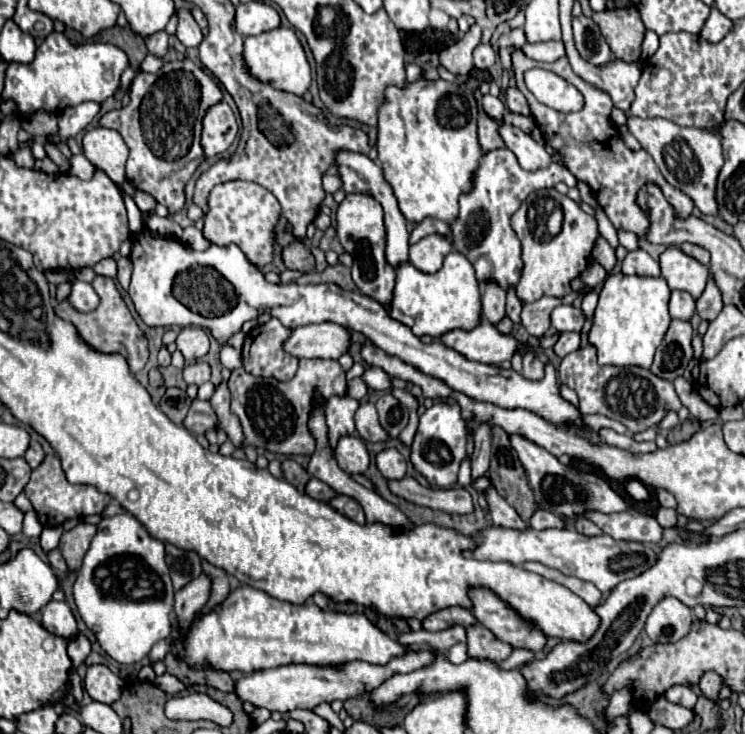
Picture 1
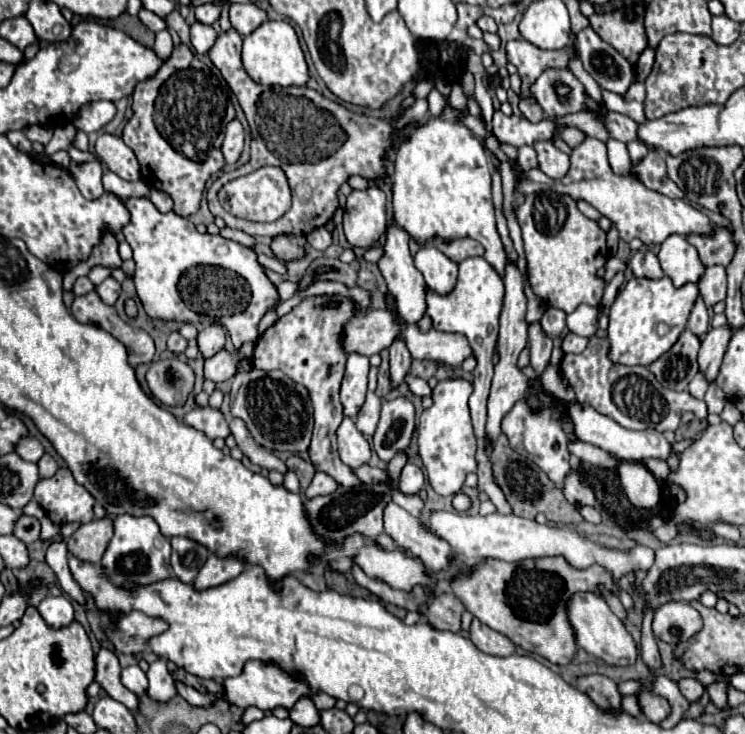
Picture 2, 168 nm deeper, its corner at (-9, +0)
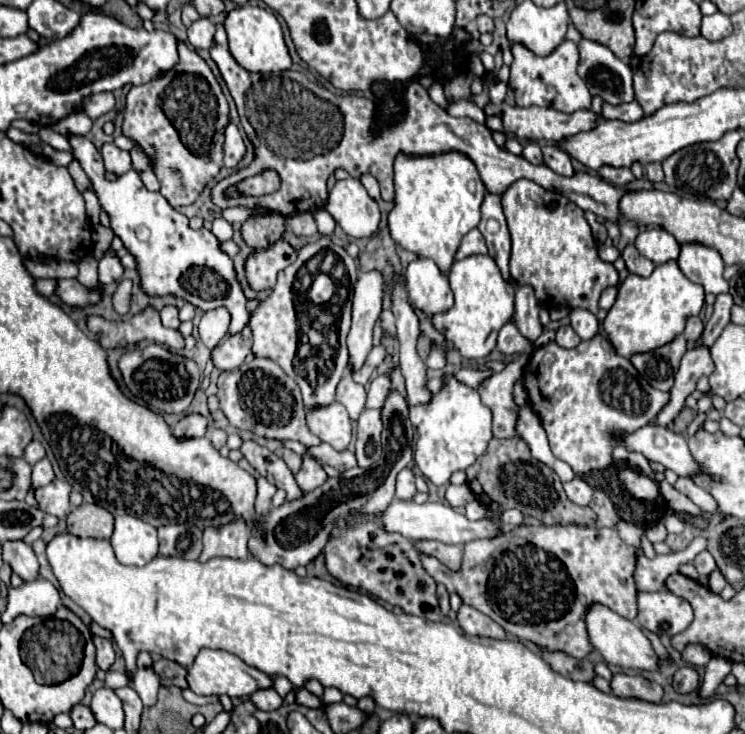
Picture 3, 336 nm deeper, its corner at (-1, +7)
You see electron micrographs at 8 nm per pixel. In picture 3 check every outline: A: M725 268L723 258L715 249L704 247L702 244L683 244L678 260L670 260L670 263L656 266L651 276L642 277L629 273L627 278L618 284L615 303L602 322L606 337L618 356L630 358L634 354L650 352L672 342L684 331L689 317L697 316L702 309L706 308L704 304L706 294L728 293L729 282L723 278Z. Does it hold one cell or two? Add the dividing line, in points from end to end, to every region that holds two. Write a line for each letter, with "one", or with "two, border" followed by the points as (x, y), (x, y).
A: two, border (676, 261), (680, 270), (689, 279), (698, 283), (705, 294)

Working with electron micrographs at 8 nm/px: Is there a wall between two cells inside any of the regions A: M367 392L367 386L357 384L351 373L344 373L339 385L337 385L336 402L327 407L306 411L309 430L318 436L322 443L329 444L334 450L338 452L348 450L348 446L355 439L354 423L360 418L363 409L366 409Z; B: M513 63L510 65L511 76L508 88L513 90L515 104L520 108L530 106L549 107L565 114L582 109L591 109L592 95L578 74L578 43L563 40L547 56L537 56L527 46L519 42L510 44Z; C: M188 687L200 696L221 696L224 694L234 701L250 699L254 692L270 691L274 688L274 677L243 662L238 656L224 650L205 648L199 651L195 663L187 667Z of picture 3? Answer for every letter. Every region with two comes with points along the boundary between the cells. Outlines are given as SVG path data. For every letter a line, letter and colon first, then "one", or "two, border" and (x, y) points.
A: two, border (336, 401), (345, 409), (348, 417), (354, 422)
B: one
C: one

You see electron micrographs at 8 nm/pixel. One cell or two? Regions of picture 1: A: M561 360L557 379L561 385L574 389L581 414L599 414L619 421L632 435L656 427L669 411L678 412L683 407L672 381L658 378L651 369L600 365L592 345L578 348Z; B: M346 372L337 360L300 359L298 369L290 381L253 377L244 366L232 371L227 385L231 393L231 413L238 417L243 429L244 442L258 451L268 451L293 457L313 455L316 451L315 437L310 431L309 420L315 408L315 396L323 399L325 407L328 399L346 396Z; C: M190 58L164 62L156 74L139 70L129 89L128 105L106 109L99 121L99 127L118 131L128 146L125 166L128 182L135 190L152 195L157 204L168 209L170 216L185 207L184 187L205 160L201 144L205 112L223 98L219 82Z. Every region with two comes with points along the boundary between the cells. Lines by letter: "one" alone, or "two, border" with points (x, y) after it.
A: one
B: one
C: one

